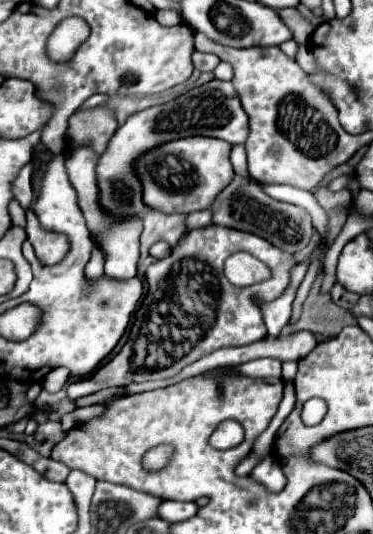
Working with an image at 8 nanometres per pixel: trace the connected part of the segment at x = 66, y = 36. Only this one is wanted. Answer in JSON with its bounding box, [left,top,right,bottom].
[46,17,90,61]

